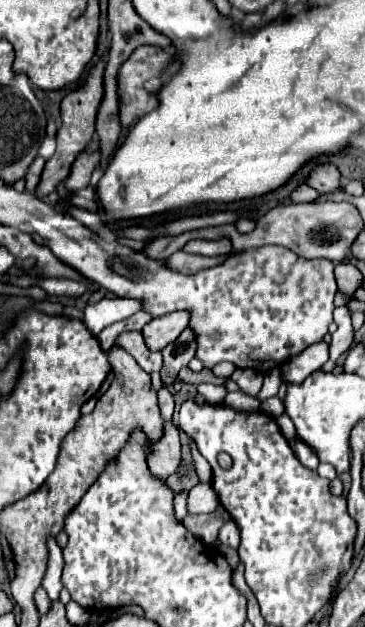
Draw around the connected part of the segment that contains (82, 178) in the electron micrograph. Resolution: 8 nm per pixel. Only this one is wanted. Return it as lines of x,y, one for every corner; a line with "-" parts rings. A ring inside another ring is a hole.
82,150
78,154
78,158
74,160
72,164
72,170
70,170
70,176
64,180
64,186
68,188
70,194
76,192
76,188
86,188
90,186
90,176
94,172
94,164
100,162
100,150
96,152
86,152

